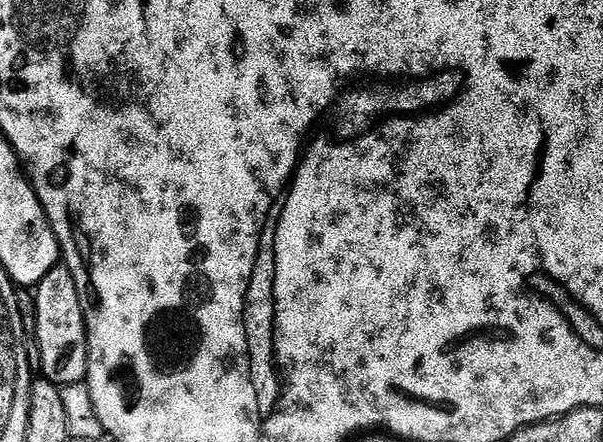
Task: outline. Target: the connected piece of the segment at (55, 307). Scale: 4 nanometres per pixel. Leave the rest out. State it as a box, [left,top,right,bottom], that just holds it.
[36,266,89,386]

